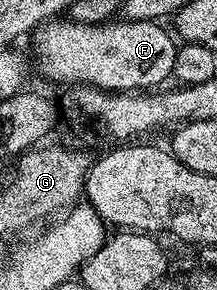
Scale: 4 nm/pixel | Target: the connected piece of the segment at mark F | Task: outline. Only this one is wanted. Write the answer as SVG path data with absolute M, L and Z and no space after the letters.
M51 19L32 33L34 61L40 76L67 81L65 84L70 87L93 85L107 91L150 91L172 77L176 41L162 27L157 21L111 19L103 25L90 25L86 21Z

